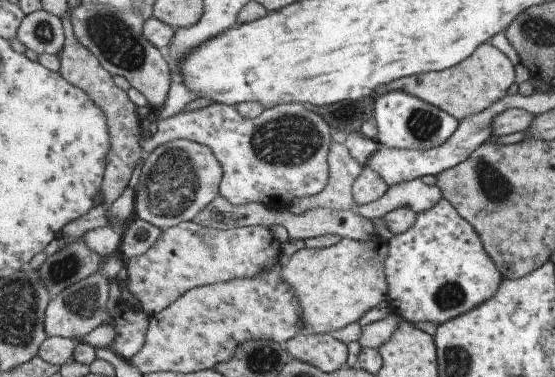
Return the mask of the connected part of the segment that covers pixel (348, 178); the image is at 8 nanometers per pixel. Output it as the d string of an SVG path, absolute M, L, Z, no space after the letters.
M331 142L328 149L328 181L317 195L296 199L288 205L292 214L302 215L310 209L326 208L337 211L351 210L353 207L350 189L352 183L362 173L364 165L354 161L345 144Z

